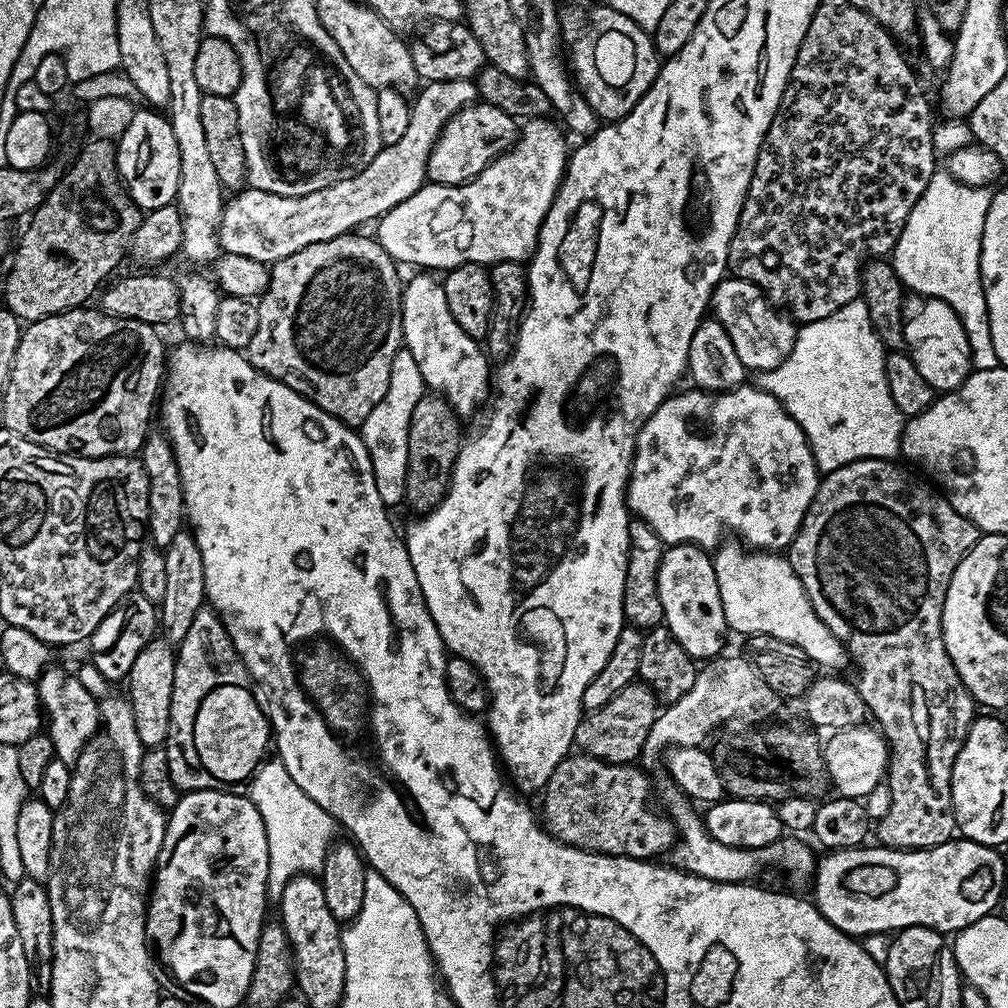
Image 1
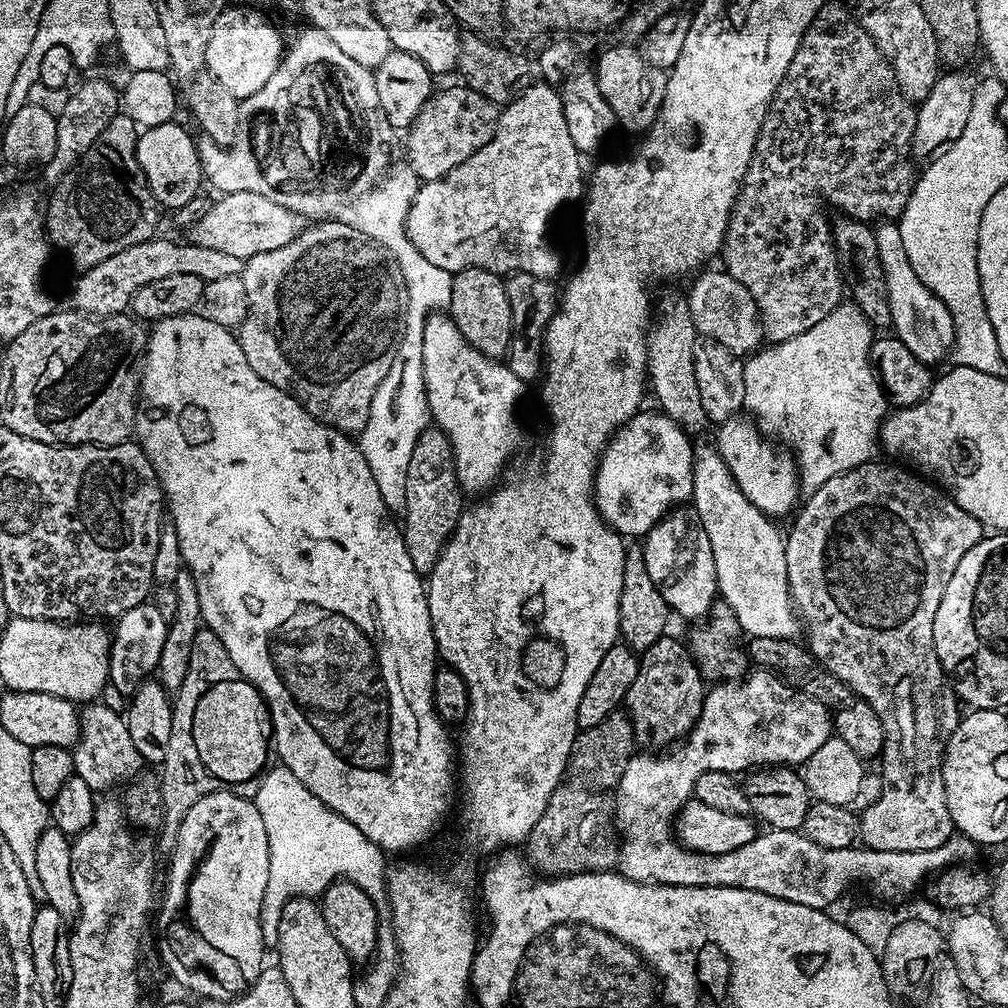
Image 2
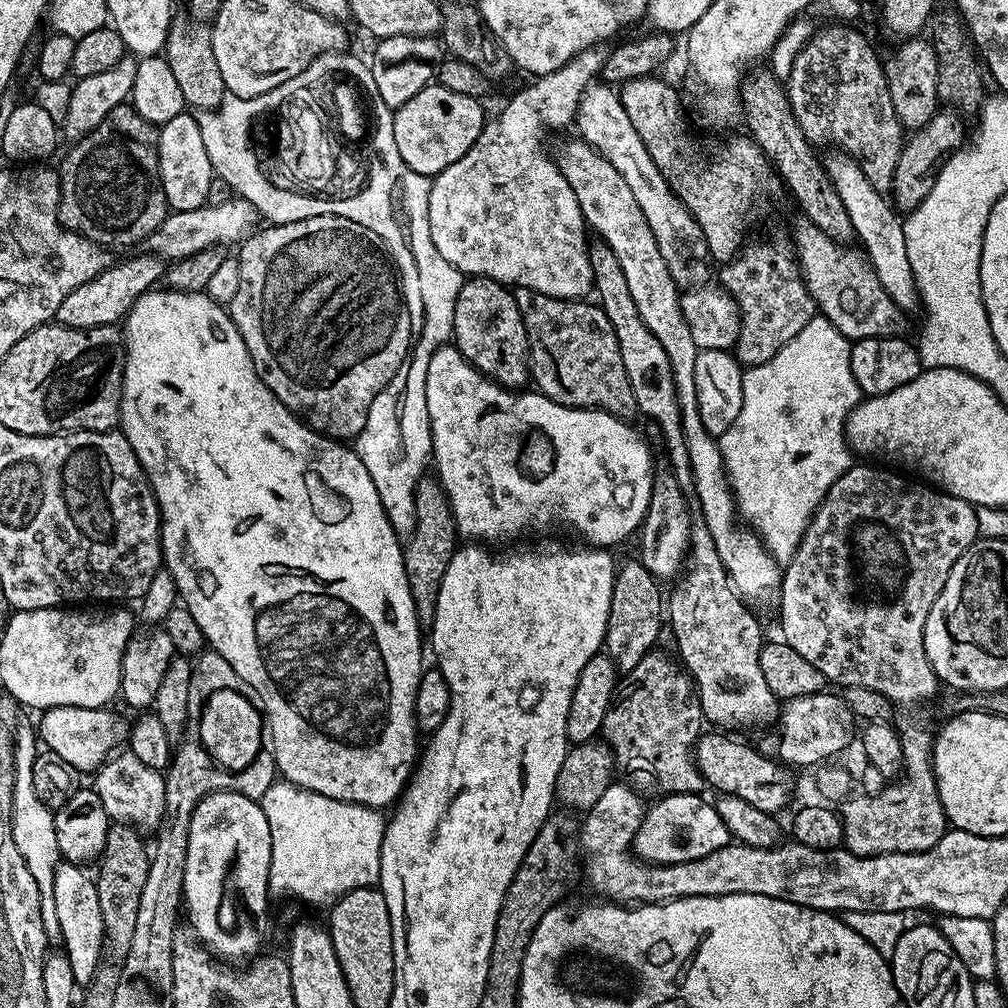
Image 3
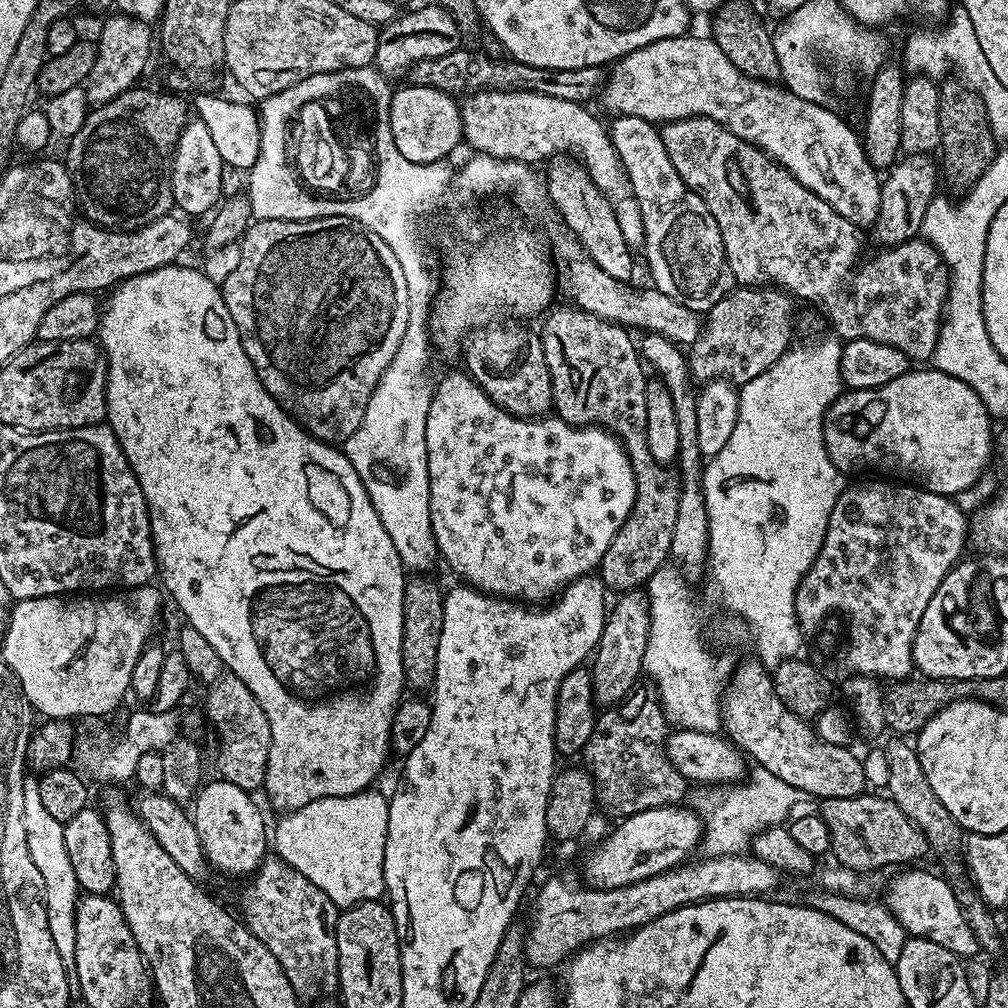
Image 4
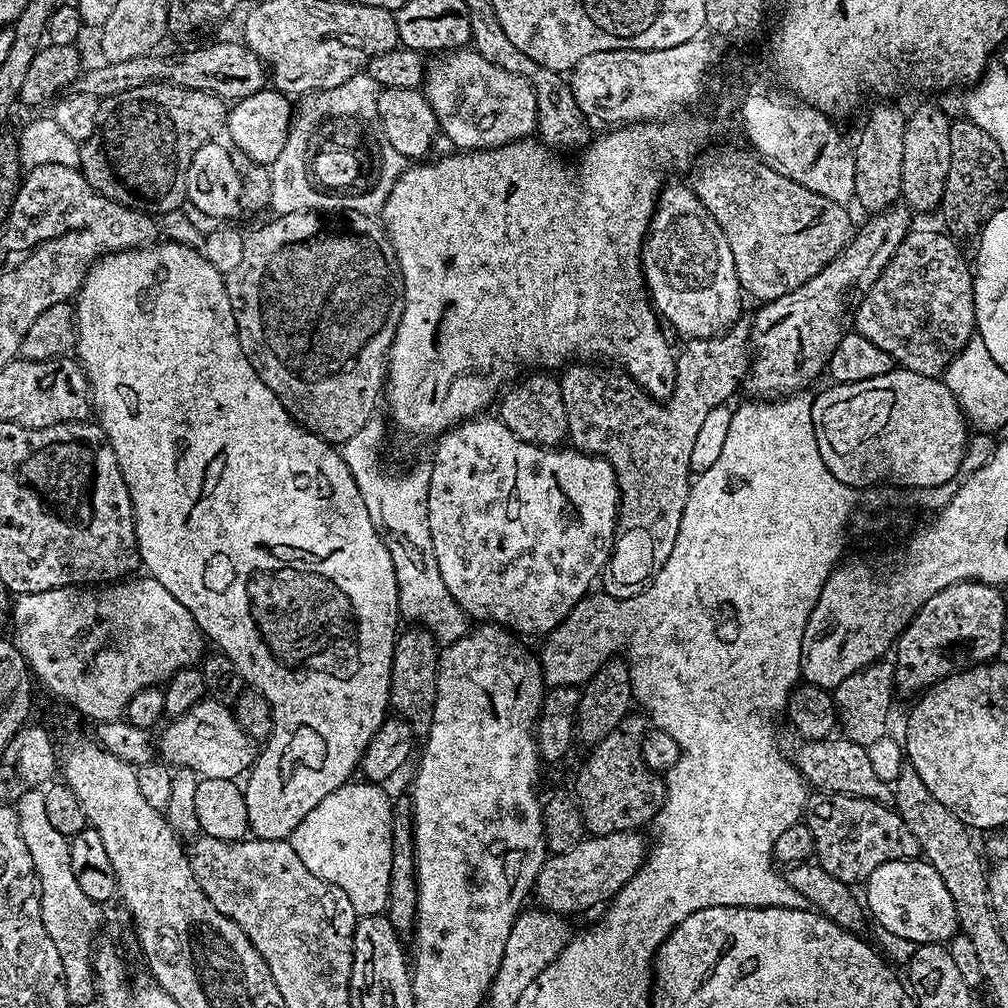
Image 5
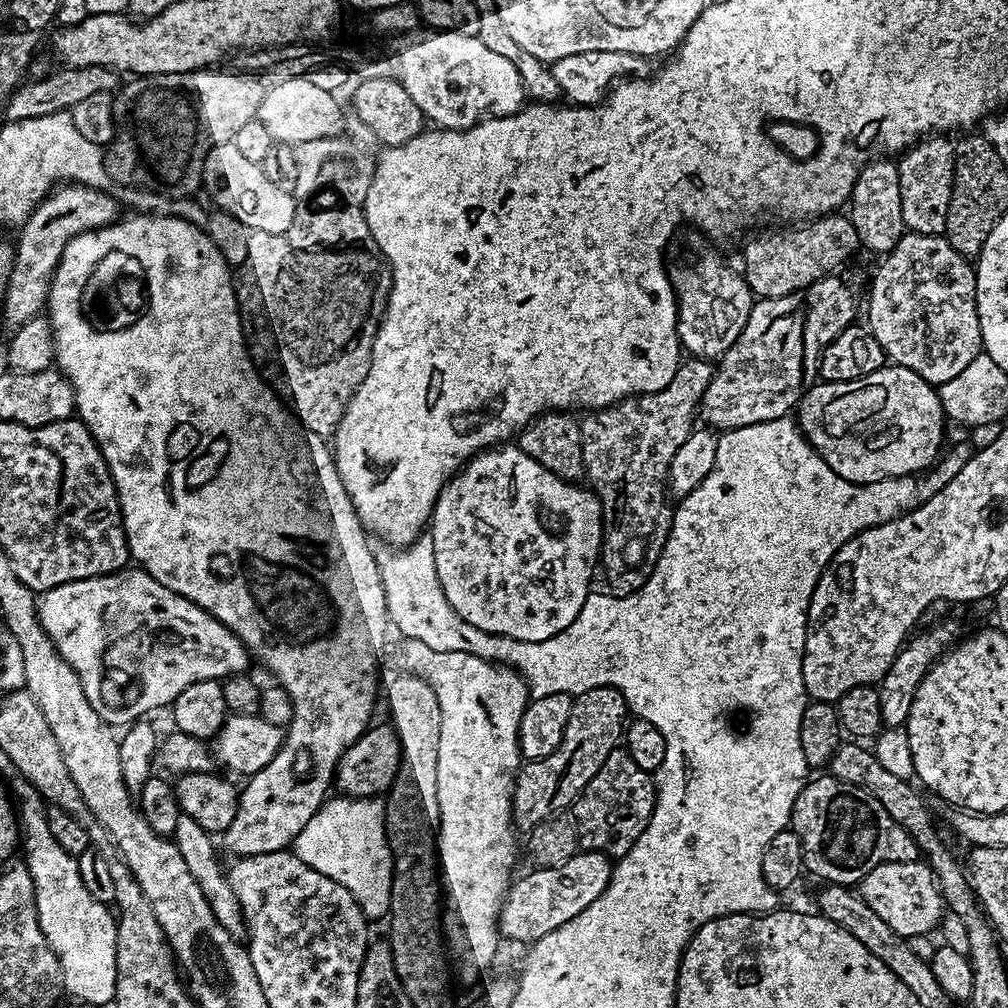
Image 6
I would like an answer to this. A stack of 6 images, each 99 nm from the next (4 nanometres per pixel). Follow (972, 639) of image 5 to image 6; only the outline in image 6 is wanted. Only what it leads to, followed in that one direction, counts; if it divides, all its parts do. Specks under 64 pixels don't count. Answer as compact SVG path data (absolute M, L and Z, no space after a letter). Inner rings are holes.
M940 620L933 628L919 632L917 631L900 649L894 662L890 662L890 670L886 670L886 674L876 688L884 728L902 728L907 725L910 718L910 706L914 702L914 694L918 690L922 678L932 669L932 663L940 659L953 644L957 643L958 637L961 635L959 626L952 620Z

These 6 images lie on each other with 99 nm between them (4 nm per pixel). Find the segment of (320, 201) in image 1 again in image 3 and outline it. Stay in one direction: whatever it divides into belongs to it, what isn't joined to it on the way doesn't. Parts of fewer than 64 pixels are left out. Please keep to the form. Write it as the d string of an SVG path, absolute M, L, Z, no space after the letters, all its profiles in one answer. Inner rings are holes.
M239 198L231 199L224 200L221 204L209 202L198 210L169 211L167 218L158 226L158 230L148 235L147 251L165 261L175 262L216 245L239 245L257 227L258 213L250 202Z

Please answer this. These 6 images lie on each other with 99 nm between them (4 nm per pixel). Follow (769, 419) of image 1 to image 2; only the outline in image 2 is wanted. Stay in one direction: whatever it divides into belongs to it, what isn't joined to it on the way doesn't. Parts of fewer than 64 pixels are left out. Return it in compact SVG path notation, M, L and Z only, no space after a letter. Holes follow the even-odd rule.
M641 410L618 428L600 454L594 481L596 511L613 530L624 538L643 538L673 506L687 501L692 494L693 441L687 432L659 410ZM733 418L721 423L718 428L720 433L714 438L714 444L733 475L734 482L738 482L742 494L765 516L777 518L788 511L791 513L798 504L796 496L801 493L795 455L787 447L766 438L751 419L740 419Z

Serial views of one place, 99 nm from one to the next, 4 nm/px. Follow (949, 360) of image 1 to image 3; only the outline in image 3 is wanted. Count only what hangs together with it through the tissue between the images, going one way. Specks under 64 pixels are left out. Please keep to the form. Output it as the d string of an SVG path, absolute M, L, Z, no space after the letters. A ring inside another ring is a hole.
M840 150L833 152L836 153L826 160L828 177L832 180L834 190L842 198L842 206L846 206L846 214L850 214L850 222L854 222L856 240L862 245L864 255L876 271L878 282L899 308L909 310L915 304L919 305L922 296L918 291L918 272L914 267L913 253L906 246L901 213L889 203L885 193L870 186L870 178L862 174L862 170L851 156Z

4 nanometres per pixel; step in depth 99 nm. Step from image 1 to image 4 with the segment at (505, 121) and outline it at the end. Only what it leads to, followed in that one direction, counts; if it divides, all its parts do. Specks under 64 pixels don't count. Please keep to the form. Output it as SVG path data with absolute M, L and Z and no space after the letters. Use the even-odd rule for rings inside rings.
M414 84L403 87L393 91L390 102L390 134L394 134L394 146L410 162L429 164L449 159L451 152L462 144L464 135L459 103L438 89Z

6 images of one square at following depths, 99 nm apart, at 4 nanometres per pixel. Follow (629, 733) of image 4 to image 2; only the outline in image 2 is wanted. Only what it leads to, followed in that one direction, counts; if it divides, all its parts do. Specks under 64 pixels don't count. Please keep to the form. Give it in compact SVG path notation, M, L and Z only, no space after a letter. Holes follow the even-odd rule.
M671 634L660 636L658 642L654 642L654 646L639 653L638 659L640 669L630 690L624 695L623 707L626 709L628 719L632 722L632 732L636 736L637 745L644 750L664 750L683 741L696 725L696 719L700 717L700 711L704 705L706 681L689 655L685 641L675 640Z

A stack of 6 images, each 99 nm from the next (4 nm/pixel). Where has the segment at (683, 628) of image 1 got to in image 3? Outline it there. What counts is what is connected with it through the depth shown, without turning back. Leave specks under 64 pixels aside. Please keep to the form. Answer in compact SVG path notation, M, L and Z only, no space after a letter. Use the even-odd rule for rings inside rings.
M652 484L652 493L644 523L638 529L640 553L638 559L661 581L681 575L689 556L694 512L688 509L689 497L678 484Z

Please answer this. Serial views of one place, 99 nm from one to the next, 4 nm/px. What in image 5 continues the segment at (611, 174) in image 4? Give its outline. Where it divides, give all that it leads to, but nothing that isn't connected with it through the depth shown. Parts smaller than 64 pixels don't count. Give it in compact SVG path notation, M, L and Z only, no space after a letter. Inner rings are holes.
M471 47L433 55L426 64L422 91L434 110L442 136L457 149L497 148L536 132L536 99L530 82L502 70L502 66L494 66L494 62L486 62Z

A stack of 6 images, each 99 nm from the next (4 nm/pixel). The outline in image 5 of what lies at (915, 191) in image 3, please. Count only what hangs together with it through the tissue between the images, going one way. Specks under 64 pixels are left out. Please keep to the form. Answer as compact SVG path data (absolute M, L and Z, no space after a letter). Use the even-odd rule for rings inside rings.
M897 202L889 208L867 217L868 221L855 229L852 240L827 265L816 271L813 277L800 284L792 292L778 299L759 305L756 317L750 320L750 367L746 375L746 388L753 392L756 398L783 398L794 392L805 389L808 383L819 372L828 367L830 354L834 354L834 346L842 342L846 329L853 319L855 310L879 276L886 270L887 263L894 255L902 240L914 228L914 213L907 204Z

